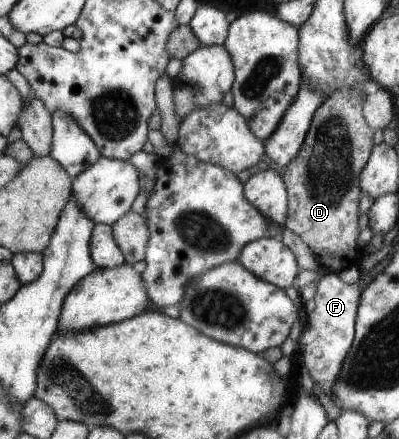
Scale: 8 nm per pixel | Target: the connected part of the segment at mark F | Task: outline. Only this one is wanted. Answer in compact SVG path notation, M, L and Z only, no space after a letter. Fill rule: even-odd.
M329 272L322 275L322 280L318 282L313 296L314 309L307 313L308 328L315 330L316 335L312 342L302 346L302 364L308 370L313 384L329 396L353 341L358 299L362 292L360 283L364 274L359 272L359 275L357 282L350 285L344 283L337 273Z

